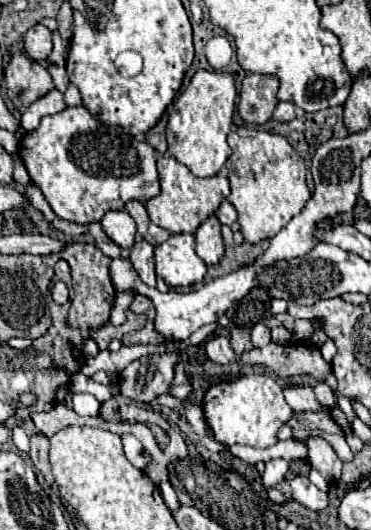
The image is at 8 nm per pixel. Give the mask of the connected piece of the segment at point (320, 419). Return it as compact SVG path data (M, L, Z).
M320 408L316 412L294 412L286 424L292 428L292 434L296 440L306 442L306 438L310 434L302 434L302 432L318 434L326 442L330 442L330 446L336 450L336 454L342 458L342 462L352 460L352 450L346 444L344 432L338 426L338 422L328 414L328 410Z

